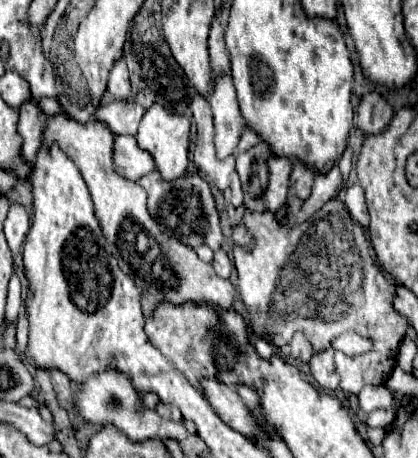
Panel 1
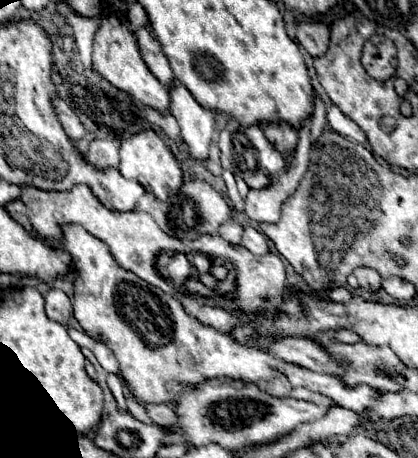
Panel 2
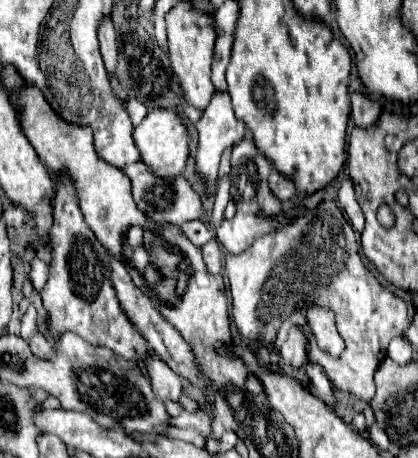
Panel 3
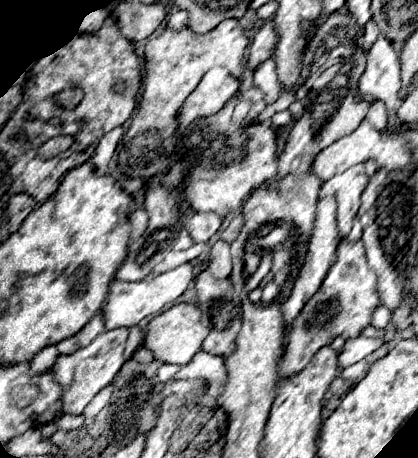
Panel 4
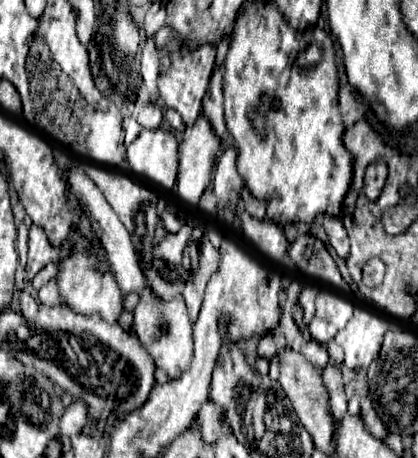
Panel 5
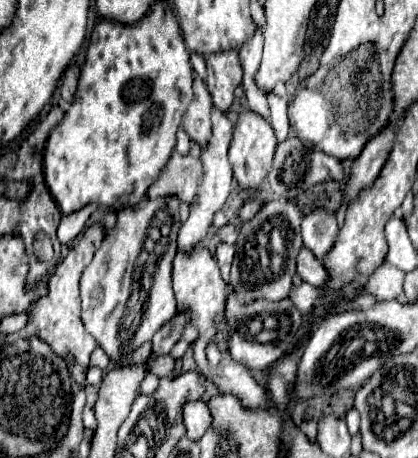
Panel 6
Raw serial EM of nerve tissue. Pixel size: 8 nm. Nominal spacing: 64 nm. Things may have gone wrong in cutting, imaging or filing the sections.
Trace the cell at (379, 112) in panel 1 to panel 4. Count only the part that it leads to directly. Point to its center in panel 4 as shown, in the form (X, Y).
(18, 206)

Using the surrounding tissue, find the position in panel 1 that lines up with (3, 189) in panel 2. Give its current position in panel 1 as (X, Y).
(24, 91)

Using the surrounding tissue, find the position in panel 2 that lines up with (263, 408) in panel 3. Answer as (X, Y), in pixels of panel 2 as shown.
(367, 347)

